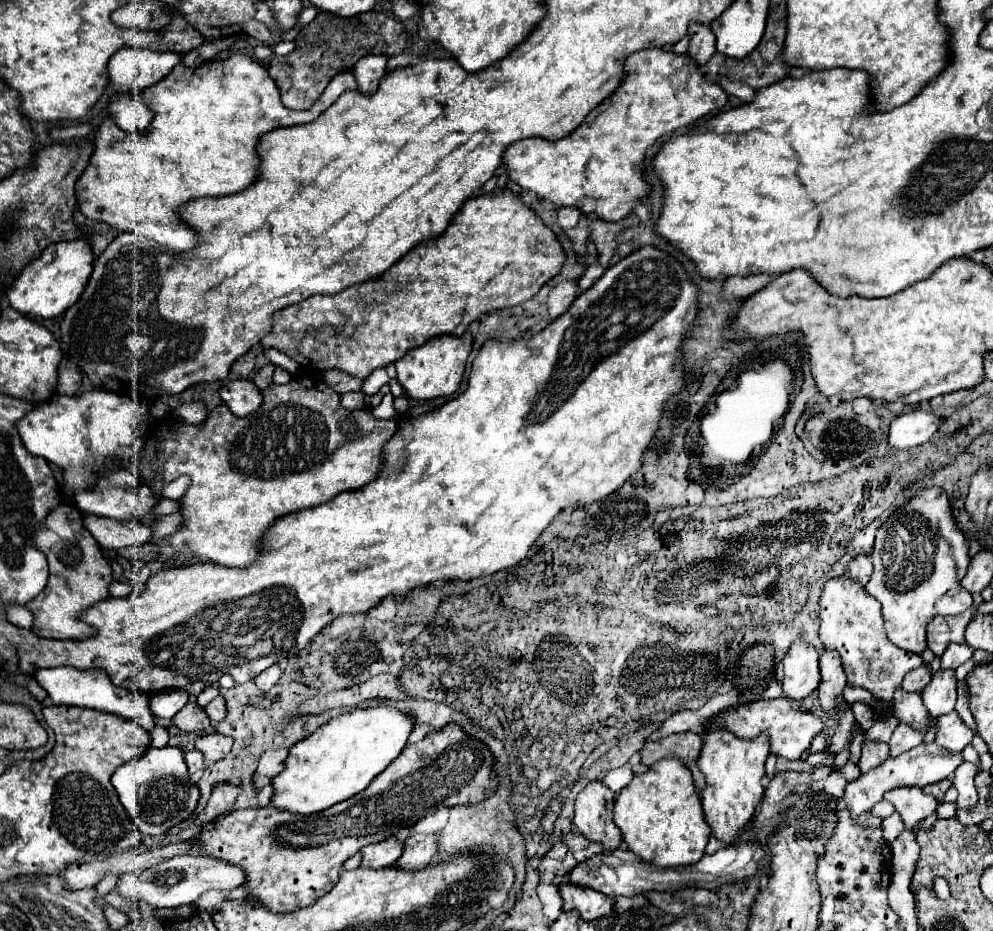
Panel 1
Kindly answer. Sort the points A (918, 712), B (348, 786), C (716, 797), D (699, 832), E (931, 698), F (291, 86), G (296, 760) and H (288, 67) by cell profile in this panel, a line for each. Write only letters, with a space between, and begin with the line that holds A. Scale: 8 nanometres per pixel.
A
B G
C
D
E
F H

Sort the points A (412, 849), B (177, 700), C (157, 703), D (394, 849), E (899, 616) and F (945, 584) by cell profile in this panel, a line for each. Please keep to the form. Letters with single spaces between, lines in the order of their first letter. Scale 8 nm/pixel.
A
B C
D
E F

